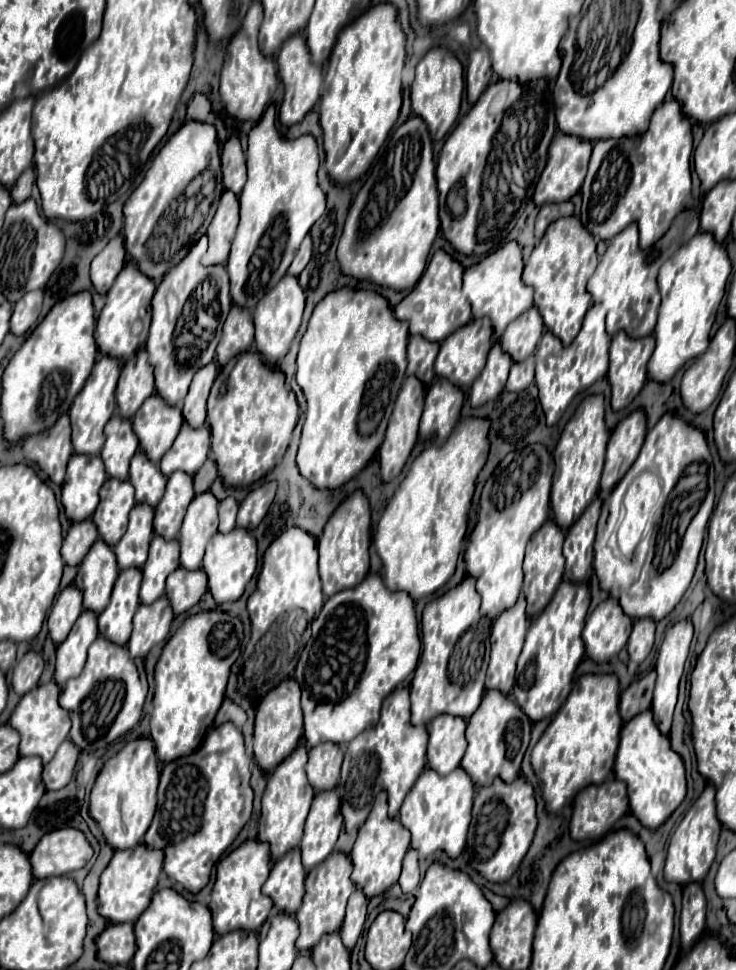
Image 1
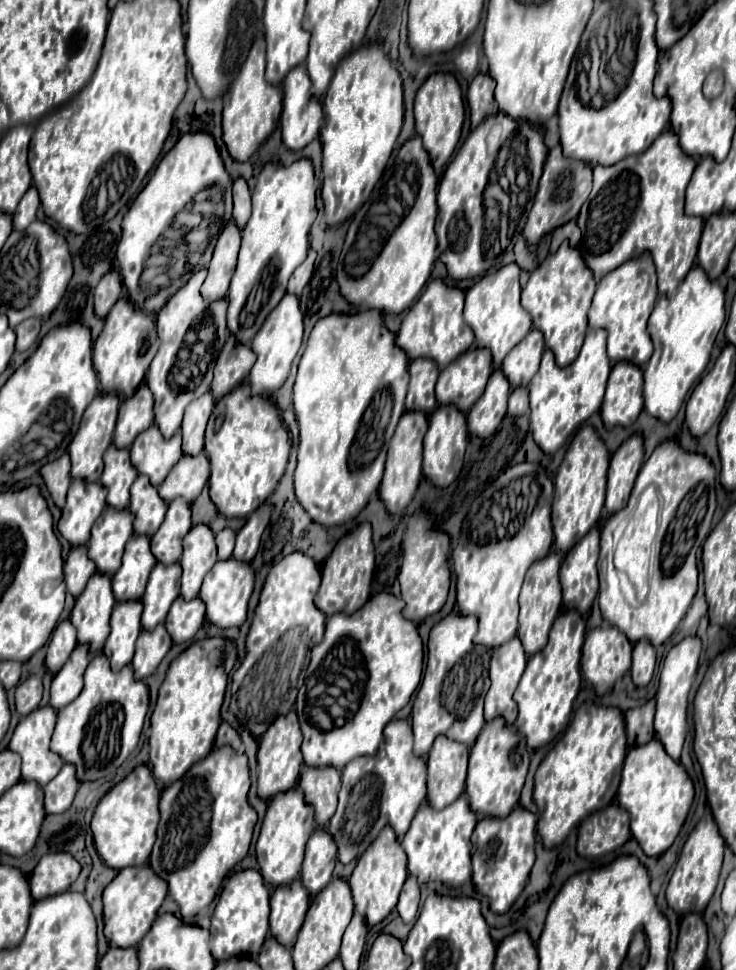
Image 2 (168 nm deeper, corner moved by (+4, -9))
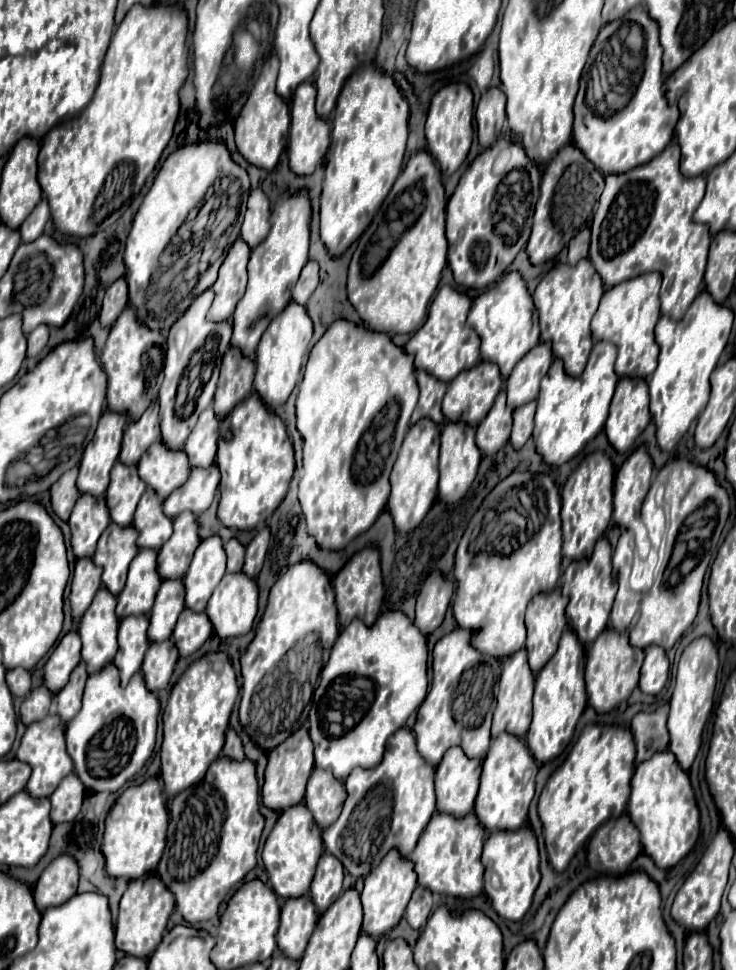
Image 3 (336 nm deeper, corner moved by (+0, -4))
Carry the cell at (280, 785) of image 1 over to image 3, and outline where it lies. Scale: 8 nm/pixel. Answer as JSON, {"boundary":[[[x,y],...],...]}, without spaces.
{"boundary":[[[295,804],[287,810],[281,812],[277,818],[265,846],[263,846],[263,864],[269,874],[271,888],[281,896],[281,898],[295,898],[303,896],[309,892],[309,884],[315,874],[315,866],[319,856],[325,852],[323,840],[321,840],[321,828],[315,826],[315,820],[307,806]]]}

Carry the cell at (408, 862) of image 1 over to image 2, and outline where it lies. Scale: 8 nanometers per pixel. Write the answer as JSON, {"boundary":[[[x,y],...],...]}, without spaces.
{"boundary":[[[409,875],[407,883],[403,885],[399,903],[397,903],[397,911],[403,919],[403,923],[413,923],[417,919],[417,911],[419,911],[419,885],[415,883],[415,877]]]}

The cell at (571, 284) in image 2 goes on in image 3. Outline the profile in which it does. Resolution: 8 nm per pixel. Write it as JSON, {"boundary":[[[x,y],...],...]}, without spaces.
{"boundary":[[[587,258],[579,260],[575,266],[557,264],[553,266],[537,284],[533,292],[533,302],[539,314],[541,340],[551,344],[551,350],[557,358],[563,360],[565,372],[569,376],[579,376],[587,364],[587,356],[591,352],[591,318],[599,306],[605,288]]]}

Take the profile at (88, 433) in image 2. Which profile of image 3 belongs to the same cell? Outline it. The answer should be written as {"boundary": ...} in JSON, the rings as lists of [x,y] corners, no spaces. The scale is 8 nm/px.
{"boundary":[[[105,410],[99,418],[95,438],[87,444],[81,464],[77,488],[81,492],[103,496],[109,486],[109,472],[121,450],[121,436],[127,424],[127,414],[111,414]]]}

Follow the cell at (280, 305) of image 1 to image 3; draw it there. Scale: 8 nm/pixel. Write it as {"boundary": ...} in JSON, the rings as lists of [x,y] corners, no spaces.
{"boundary":[[[289,302],[287,310],[283,310],[279,318],[273,318],[271,326],[267,326],[267,330],[263,332],[263,338],[257,346],[257,372],[253,388],[269,408],[279,408],[281,404],[285,404],[285,400],[293,392],[299,380],[299,370],[305,364],[305,352],[311,336],[313,336],[311,318],[305,306],[299,306],[297,302]]]}

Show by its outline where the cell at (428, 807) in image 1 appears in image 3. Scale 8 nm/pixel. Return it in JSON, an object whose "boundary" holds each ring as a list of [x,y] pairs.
{"boundary":[[[435,812],[435,818],[431,818],[427,830],[423,830],[423,838],[419,838],[411,854],[415,872],[419,876],[417,882],[437,894],[451,894],[459,898],[477,896],[483,890],[481,848],[485,834],[487,832],[483,830],[483,826],[479,826],[479,820],[473,812],[463,818]]]}

